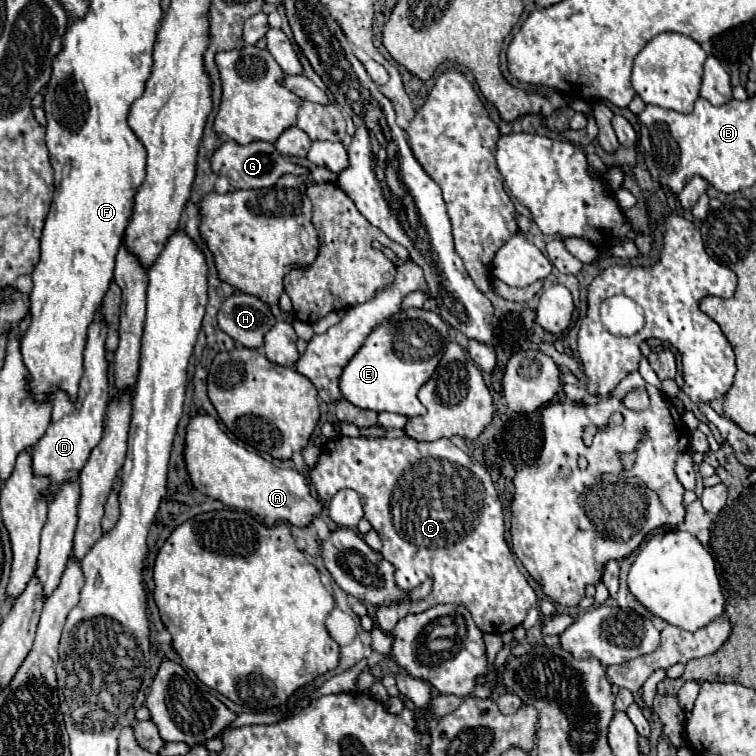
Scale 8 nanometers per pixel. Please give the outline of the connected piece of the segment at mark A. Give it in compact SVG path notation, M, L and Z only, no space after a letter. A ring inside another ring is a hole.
M197 413L197 417L189 419L183 457L191 483L197 491L225 503L227 507L253 511L267 525L285 521L295 527L305 527L321 511L321 501L311 497L309 485L301 473L293 469L279 469L257 453L239 447L219 429L211 415Z

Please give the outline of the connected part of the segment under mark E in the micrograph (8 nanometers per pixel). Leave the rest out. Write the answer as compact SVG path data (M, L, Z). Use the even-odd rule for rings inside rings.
M405 309L377 325L353 355L341 373L339 387L343 399L359 409L389 411L405 417L425 415L425 407L417 399L419 387L429 381L437 363L445 353L449 339L447 323L433 311Z

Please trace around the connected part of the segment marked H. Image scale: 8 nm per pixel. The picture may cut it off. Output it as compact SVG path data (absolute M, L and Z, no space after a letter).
M235 293L227 297L217 313L219 329L243 347L257 349L263 345L263 335L277 319L269 307L253 295Z

